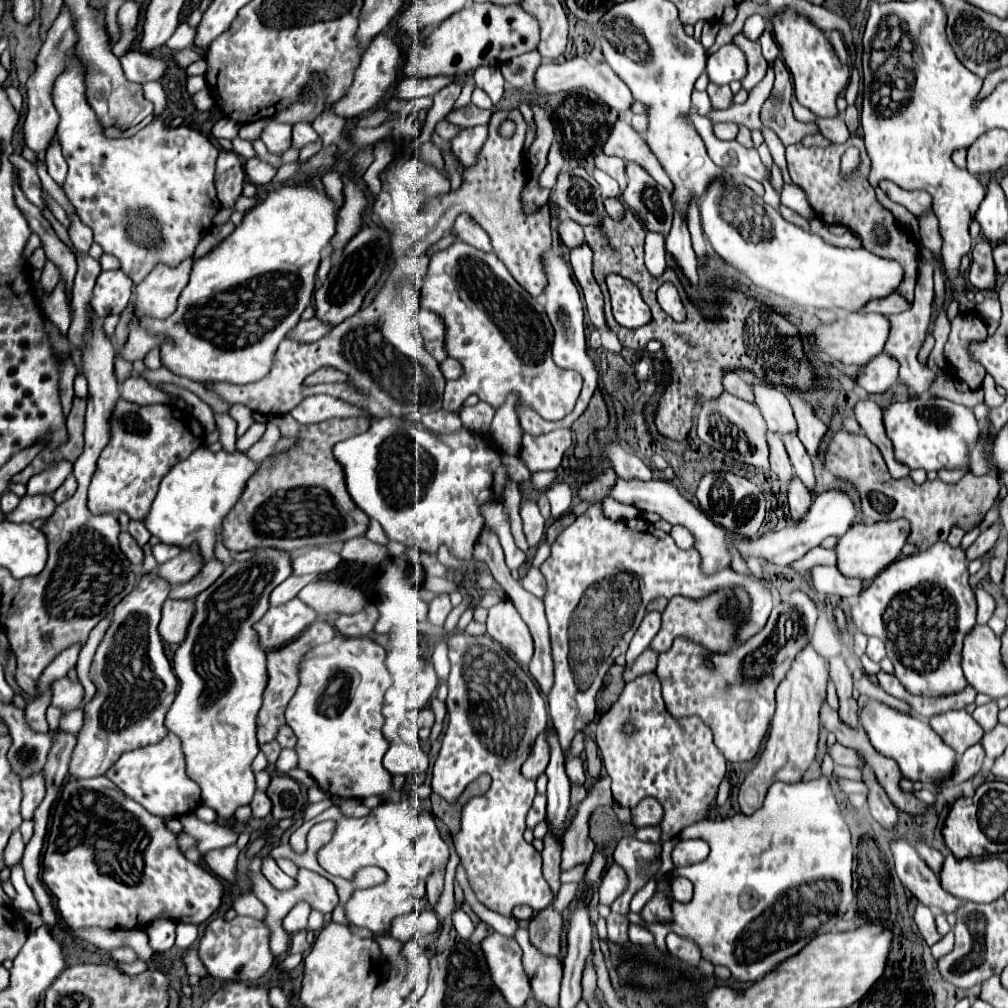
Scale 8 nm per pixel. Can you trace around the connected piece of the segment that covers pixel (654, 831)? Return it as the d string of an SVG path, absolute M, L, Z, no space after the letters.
M650 826L650 828L638 828L636 838L644 842L656 842L660 844L660 826Z

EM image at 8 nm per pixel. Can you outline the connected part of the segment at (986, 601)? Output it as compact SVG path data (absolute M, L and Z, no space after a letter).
M978 588L976 590L976 606L978 606L978 616L976 616L976 620L978 620L978 624L986 624L988 620L990 620L990 616L994 614L994 598L988 594L988 592L984 592L982 588Z

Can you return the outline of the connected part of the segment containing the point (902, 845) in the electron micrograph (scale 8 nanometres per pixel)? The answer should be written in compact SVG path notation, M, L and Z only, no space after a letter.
M906 838L890 840L890 850L896 864L896 874L906 890L910 890L922 904L950 914L956 912L960 900L942 890L940 880L932 870L928 870L926 862L918 856L918 852L910 846Z

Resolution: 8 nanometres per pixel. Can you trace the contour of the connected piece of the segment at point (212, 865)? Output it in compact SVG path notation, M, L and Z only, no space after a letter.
M218 848L204 854L204 864L212 874L228 884L236 884L236 860L240 850L238 848Z

